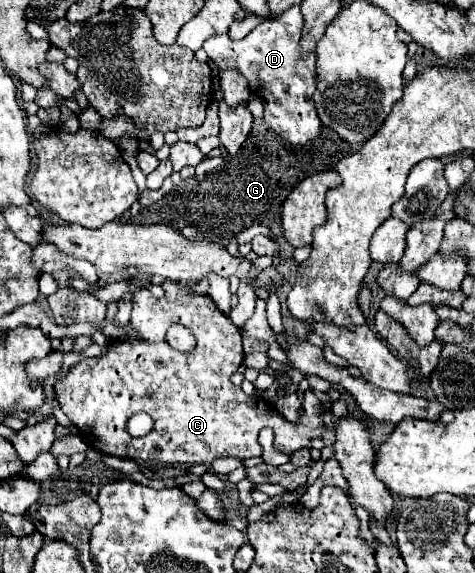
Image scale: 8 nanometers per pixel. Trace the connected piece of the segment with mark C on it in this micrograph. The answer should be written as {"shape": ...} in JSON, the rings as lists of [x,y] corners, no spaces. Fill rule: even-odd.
{"shape":[[[165,281],[163,283],[163,289],[167,289],[167,293],[165,293],[165,297],[163,299],[157,299],[157,297],[153,297],[151,295],[151,291],[147,291],[147,289],[141,289],[141,291],[135,291],[135,295],[133,295],[133,307],[135,307],[135,315],[131,317],[131,321],[129,321],[129,327],[131,329],[135,329],[137,331],[137,335],[139,337],[121,337],[121,339],[115,339],[115,341],[111,341],[109,343],[109,347],[107,347],[107,351],[101,355],[101,357],[85,357],[85,359],[81,359],[77,365],[73,365],[71,369],[69,369],[69,373],[61,379],[61,381],[57,381],[55,383],[55,399],[59,401],[59,405],[61,405],[61,409],[63,409],[63,413],[75,423],[75,427],[79,429],[79,433],[81,433],[81,437],[83,437],[83,441],[89,445],[89,447],[93,447],[93,449],[97,449],[97,451],[101,451],[101,453],[105,453],[105,455],[115,455],[115,457],[127,457],[127,459],[141,459],[141,461],[159,461],[159,463],[171,463],[171,465],[175,465],[175,463],[179,463],[179,465],[211,465],[215,459],[219,459],[219,457],[235,457],[235,459],[249,459],[249,457],[261,457],[261,445],[259,445],[259,441],[257,441],[257,435],[259,435],[259,431],[263,429],[263,427],[271,427],[273,431],[275,431],[275,439],[273,439],[273,447],[277,449],[277,451],[281,451],[281,453],[295,453],[297,449],[303,449],[303,447],[307,447],[309,445],[309,441],[311,439],[315,439],[315,437],[321,437],[321,433],[325,431],[323,429],[323,423],[321,423],[321,401],[311,393],[311,391],[307,391],[305,393],[305,397],[303,397],[303,405],[299,407],[299,419],[293,423],[293,421],[289,421],[289,419],[285,419],[273,405],[269,405],[269,401],[265,401],[263,397],[249,397],[249,395],[245,395],[243,391],[241,391],[241,387],[235,387],[233,383],[231,383],[231,375],[237,371],[237,367],[243,363],[243,357],[245,357],[245,353],[243,353],[243,347],[241,347],[241,329],[239,327],[235,327],[235,323],[229,319],[229,315],[225,315],[225,313],[221,313],[219,309],[217,309],[217,305],[215,305],[215,301],[209,297],[209,295],[201,295],[201,293],[195,293],[189,285],[179,285],[179,283],[175,283],[175,281]],[[175,323],[179,323],[179,325],[183,325],[183,327],[187,327],[195,337],[197,337],[197,345],[195,345],[195,349],[193,351],[189,351],[189,353],[181,353],[181,351],[177,351],[177,349],[173,349],[167,341],[165,341],[165,335],[167,335],[167,329],[171,327],[171,325],[175,325]],[[139,411],[145,411],[145,413],[149,413],[151,417],[153,417],[153,421],[155,421],[155,425],[153,425],[153,431],[151,433],[147,433],[145,437],[131,437],[129,433],[127,433],[127,429],[125,429],[125,425],[127,425],[127,419],[131,417],[131,415],[135,415],[135,413],[139,413]]]}

